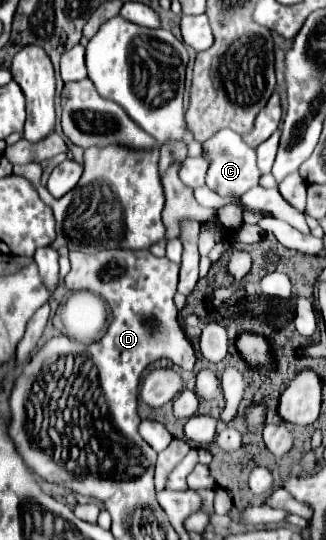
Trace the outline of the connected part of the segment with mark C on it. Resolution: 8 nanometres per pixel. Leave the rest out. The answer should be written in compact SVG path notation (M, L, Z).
M220 131L212 139L204 141L202 147L206 151L206 159L210 161L206 185L212 187L218 195L230 199L234 195L246 193L250 187L258 185L258 179L260 179L262 173L256 167L256 153L254 153L254 149L246 149L246 145L242 145L242 137L238 133Z

